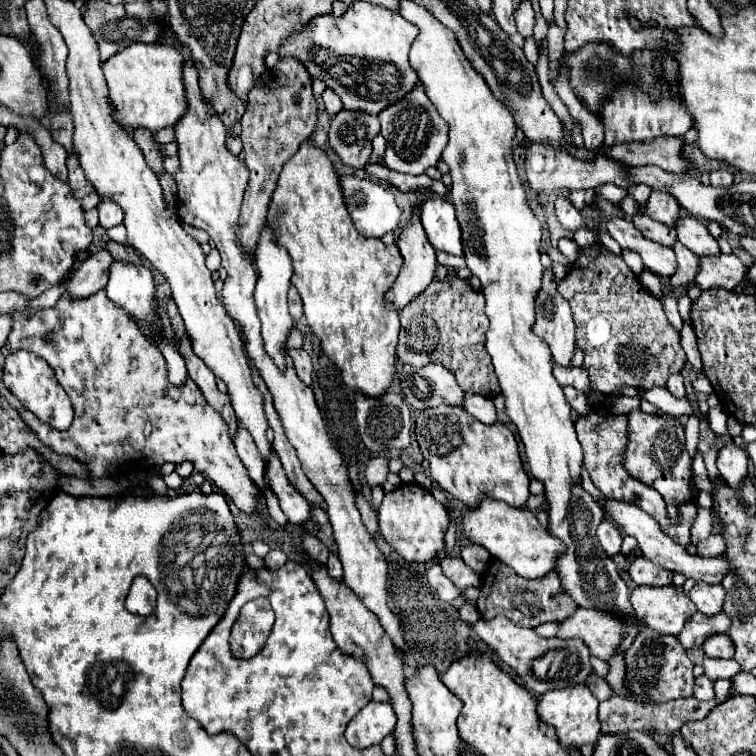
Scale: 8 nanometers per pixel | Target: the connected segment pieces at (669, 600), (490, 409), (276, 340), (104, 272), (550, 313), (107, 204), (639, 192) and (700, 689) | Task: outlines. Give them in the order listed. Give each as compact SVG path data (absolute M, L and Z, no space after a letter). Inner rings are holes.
M636 586L632 590L630 602L634 606L636 616L648 628L660 634L674 634L674 636L682 632L688 616L692 616L698 610L694 608L692 600L686 594L678 594L674 586L662 586L662 588Z
M466 394L466 402L464 402L466 412L470 412L474 418L478 418L484 424L494 424L496 418L496 408L492 404L490 398L478 396L478 394Z
M268 224L262 228L262 238L258 238L256 252L254 252L254 266L258 270L258 282L254 290L254 302L258 310L258 318L262 322L262 338L264 338L264 348L270 354L270 358L278 364L278 368L284 368L284 350L286 350L286 334L290 332L294 320L288 312L286 306L286 292L290 288L290 278L292 278L292 264L290 264L290 254L282 246L276 244L276 230Z
M98 250L90 254L72 274L66 294L70 294L72 298L88 298L90 294L102 290L108 282L108 268L112 262L114 258L108 250Z
M544 270L542 288L536 298L534 332L550 346L554 364L572 368L574 356L574 322L570 304L558 294L552 272Z
M100 200L98 212L100 212L102 228L112 228L116 224L122 224L122 220L124 220L124 212L122 212L120 204L114 204L114 200Z
M638 184L630 194L634 196L634 200L640 204L640 214L644 212L644 208L646 208L646 200L648 200L648 196L650 196L650 188L646 186L646 184Z
M698 676L696 678L696 686L694 686L694 696L698 700L710 700L714 698L714 682L708 676Z

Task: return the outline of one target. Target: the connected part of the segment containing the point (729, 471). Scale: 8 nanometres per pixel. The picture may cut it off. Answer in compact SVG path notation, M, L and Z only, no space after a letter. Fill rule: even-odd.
M728 442L718 450L718 472L732 488L740 486L740 480L748 472L748 462L750 458L746 450L734 442Z

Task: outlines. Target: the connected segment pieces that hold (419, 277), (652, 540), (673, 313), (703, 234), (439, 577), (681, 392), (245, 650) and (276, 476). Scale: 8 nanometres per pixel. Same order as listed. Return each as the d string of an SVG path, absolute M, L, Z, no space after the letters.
M420 212L412 214L410 220L402 226L402 232L396 240L402 256L404 256L404 266L400 270L400 276L396 278L396 282L392 284L392 288L388 290L386 294L386 300L392 302L398 310L404 308L406 304L410 304L410 300L414 300L414 296L418 296L420 292L426 290L426 286L432 282L434 278L434 272L436 272L436 250L434 246L430 244L426 232L424 232L424 226L420 222Z
M606 498L604 502L604 510L606 510L606 516L612 518L612 522L622 528L624 534L636 538L638 546L642 548L642 556L646 556L648 560L672 570L672 572L680 572L684 574L686 578L694 578L694 580L702 580L702 582L708 582L708 584L720 584L724 574L732 572L728 560L724 556L716 556L716 558L702 558L702 556L692 556L686 552L686 548L682 548L680 544L676 544L670 536L666 536L660 528L660 524L650 516L646 514L644 510L640 510L636 504L626 504L626 502L620 502L620 500L610 500Z
M664 294L664 296L662 296L662 304L664 304L664 308L666 308L666 314L668 314L670 324L676 328L676 332L680 332L684 320L682 320L682 316L680 316L680 312L678 312L676 300L674 300L670 294Z
M680 218L676 232L678 232L678 240L688 250L692 250L696 256L718 256L720 254L718 240L710 236L708 228L698 218Z
M434 564L430 570L428 570L428 582L430 586L436 590L436 594L444 600L444 602L452 602L456 596L460 596L462 592L458 592L458 588L454 588L454 584L444 576L440 564Z
M672 374L672 376L668 378L666 388L668 388L668 390L672 392L672 396L676 396L676 398L684 398L684 396L686 396L686 388L684 388L684 378L682 378L682 374Z
M266 598L248 602L232 628L230 648L238 658L252 658L266 644L270 628L274 624L274 610Z
M272 454L268 460L268 478L270 478L270 486L274 494L280 500L282 512L288 516L292 524L304 526L310 520L310 504L306 504L304 496L294 490L290 480L286 480L286 474L276 454Z

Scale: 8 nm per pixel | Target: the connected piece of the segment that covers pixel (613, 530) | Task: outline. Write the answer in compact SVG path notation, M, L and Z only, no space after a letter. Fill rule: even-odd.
M604 520L600 526L598 526L598 540L600 540L600 546L604 548L604 552L608 556L614 556L620 552L620 546L622 546L622 532L610 522L610 520Z

